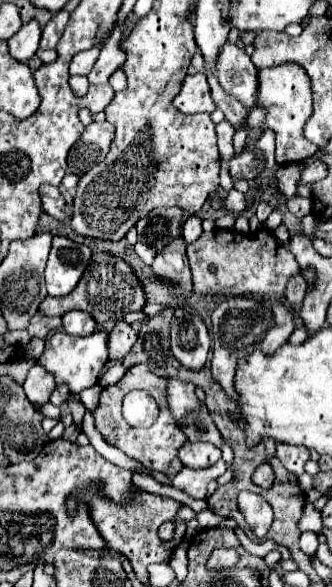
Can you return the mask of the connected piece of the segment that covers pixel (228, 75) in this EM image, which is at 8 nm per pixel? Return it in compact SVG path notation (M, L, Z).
M225 42L225 46L219 50L215 72L221 86L229 94L235 94L235 98L239 98L247 110L255 106L257 68L239 46Z

